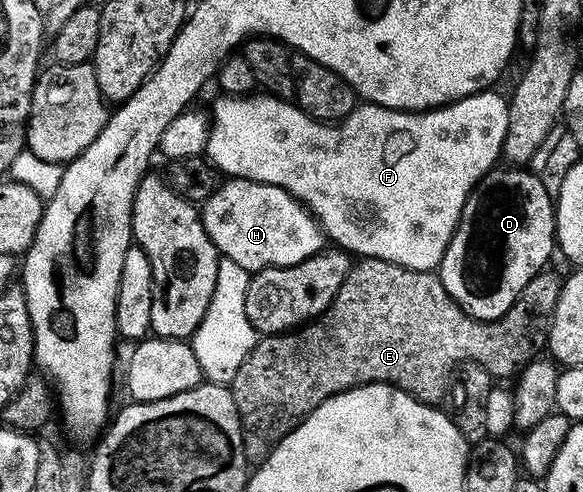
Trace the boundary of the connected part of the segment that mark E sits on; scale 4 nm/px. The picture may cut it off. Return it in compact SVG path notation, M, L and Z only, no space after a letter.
M366 257L357 260L353 264L352 269L346 275L346 279L342 283L342 287L338 287L338 295L334 295L334 299L330 303L330 307L326 307L324 313L319 313L317 317L311 321L294 329L289 329L283 333L273 333L264 335L257 340L256 346L250 351L250 355L246 355L246 359L242 363L242 367L238 367L238 371L234 375L234 379L230 382L230 388L234 395L234 403L238 407L238 419L242 427L242 447L244 454L249 463L259 463L265 461L272 453L274 446L289 433L291 429L295 429L305 417L309 417L314 410L320 406L323 401L330 399L335 393L344 393L348 389L356 389L360 385L393 385L395 389L406 391L414 399L418 399L427 405L436 405L445 400L450 384L450 378L453 369L457 365L465 361L473 361L482 367L486 367L486 371L494 379L500 377L515 378L520 370L537 356L539 349L543 350L548 343L548 327L552 320L552 312L558 303L558 295L564 286L564 277L556 274L552 267L545 268L538 275L534 275L534 279L530 279L530 283L526 283L526 287L518 295L518 299L510 307L510 311L506 311L506 315L502 315L493 321L480 321L477 317L472 317L460 306L452 296L446 291L446 287L440 282L439 276L435 272L426 269L411 269L405 265L399 265L393 261L386 259L378 259L377 257Z

